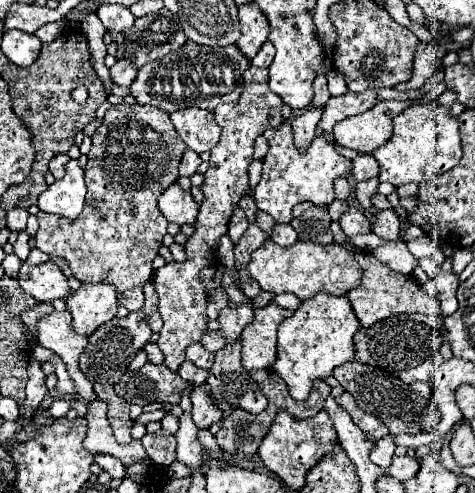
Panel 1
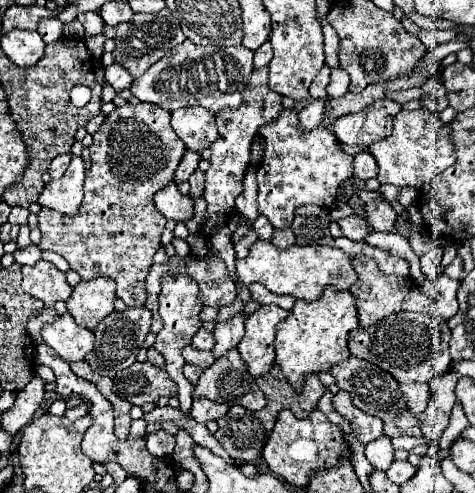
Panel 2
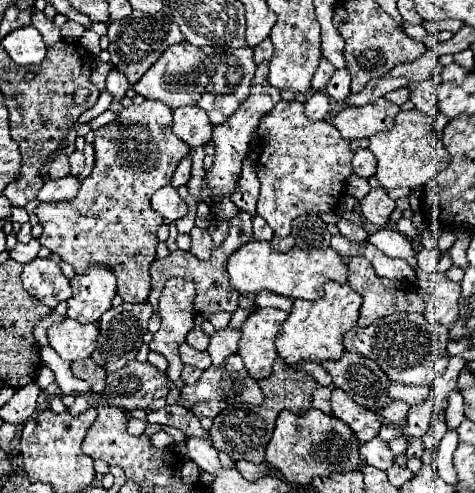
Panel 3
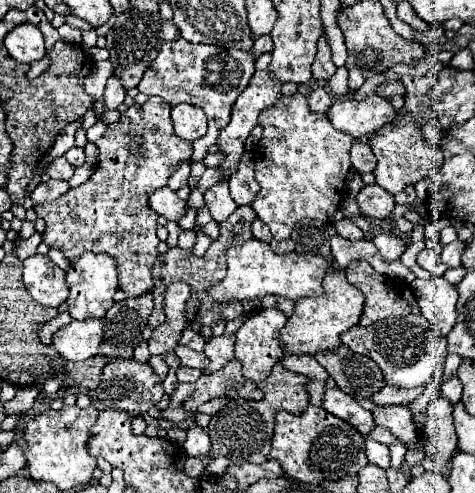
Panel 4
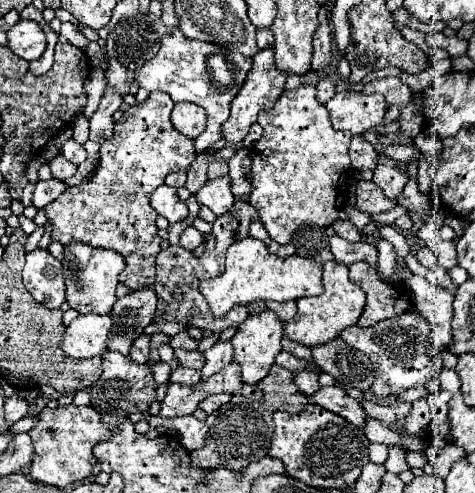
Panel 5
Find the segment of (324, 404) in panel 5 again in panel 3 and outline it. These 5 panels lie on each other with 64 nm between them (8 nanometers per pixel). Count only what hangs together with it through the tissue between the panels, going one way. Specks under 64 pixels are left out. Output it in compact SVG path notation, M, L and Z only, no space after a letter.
M334 388L330 396L330 404L332 404L332 414L342 422L346 422L356 432L360 442L368 442L378 434L378 428L382 426L378 414L356 404L344 390Z

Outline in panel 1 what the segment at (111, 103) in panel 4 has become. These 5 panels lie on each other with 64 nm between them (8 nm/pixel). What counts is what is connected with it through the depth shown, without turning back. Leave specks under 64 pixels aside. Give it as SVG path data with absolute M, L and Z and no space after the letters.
M122 60L122 62L116 62L112 68L110 68L110 78L116 86L124 86L128 88L132 84L132 80L136 78L136 68L132 66L130 60Z

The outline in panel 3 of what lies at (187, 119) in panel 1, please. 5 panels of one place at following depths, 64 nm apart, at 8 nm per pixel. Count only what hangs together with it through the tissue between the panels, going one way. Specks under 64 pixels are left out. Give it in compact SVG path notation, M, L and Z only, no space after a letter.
M180 106L174 110L174 134L184 140L190 148L210 142L212 124L208 114L198 106Z

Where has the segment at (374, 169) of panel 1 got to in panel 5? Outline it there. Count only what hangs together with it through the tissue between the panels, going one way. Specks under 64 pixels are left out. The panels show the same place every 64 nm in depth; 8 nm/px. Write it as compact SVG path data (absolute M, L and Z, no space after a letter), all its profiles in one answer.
M352 136L350 158L352 158L352 168L356 168L360 172L362 170L374 170L378 164L378 152L362 136Z

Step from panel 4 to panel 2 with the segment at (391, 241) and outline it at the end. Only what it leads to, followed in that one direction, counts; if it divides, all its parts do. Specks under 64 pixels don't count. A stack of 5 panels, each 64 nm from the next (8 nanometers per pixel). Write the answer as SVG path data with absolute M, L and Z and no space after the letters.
M372 232L372 234L366 236L366 242L370 246L382 248L382 250L406 259L410 267L412 267L410 278L416 284L424 282L424 274L422 274L420 268L419 258L414 254L408 240L402 234L396 234L396 232Z

